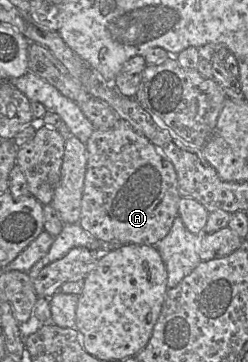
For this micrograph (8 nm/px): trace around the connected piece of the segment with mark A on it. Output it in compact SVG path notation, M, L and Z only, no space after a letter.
M123 119L109 129L94 129L86 150L81 227L103 244L154 246L162 240L178 216L181 198L170 160Z

